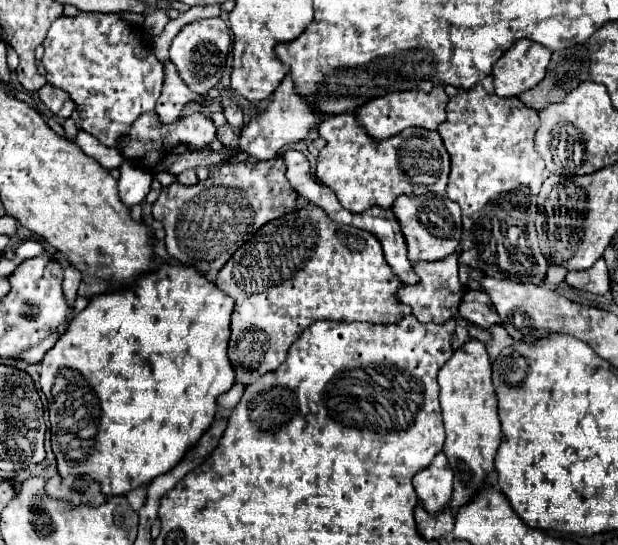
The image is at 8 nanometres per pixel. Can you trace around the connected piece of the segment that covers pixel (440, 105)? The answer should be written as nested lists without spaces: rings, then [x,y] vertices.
[[[436,86],[430,94],[426,94],[422,90],[384,94],[384,96],[378,96],[374,100],[366,102],[362,108],[358,108],[352,114],[356,116],[356,122],[362,124],[364,130],[368,130],[366,132],[368,136],[372,136],[374,140],[384,140],[384,138],[396,136],[398,132],[402,132],[404,128],[410,128],[410,126],[436,130],[446,118],[446,104],[448,104],[448,96],[444,92],[444,86]]]

